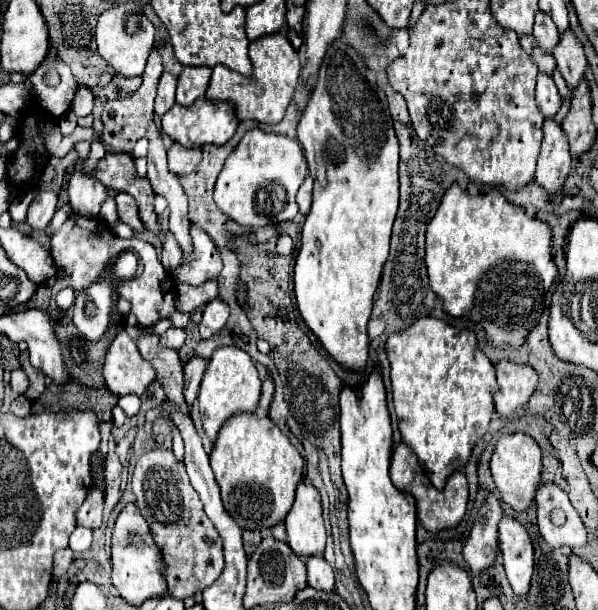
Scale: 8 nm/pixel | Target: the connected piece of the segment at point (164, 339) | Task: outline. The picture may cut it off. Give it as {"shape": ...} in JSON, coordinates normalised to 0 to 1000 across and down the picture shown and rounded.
{"shape":[[[284,536],[284,539],[268,552],[268,562],[278,566],[278,569],[284,569],[284,572],[291,572],[291,575],[298,575],[298,572],[308,566],[308,556],[311,556],[308,539],[301,539],[301,536]]]}

